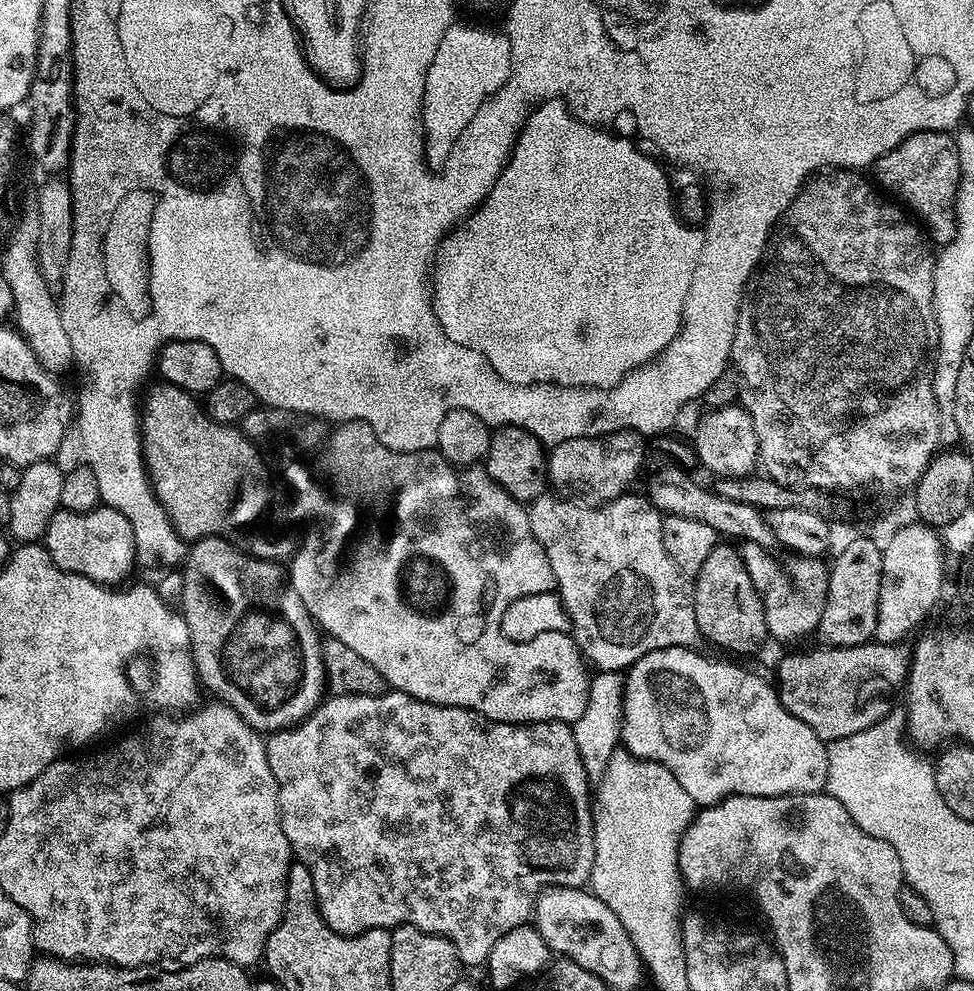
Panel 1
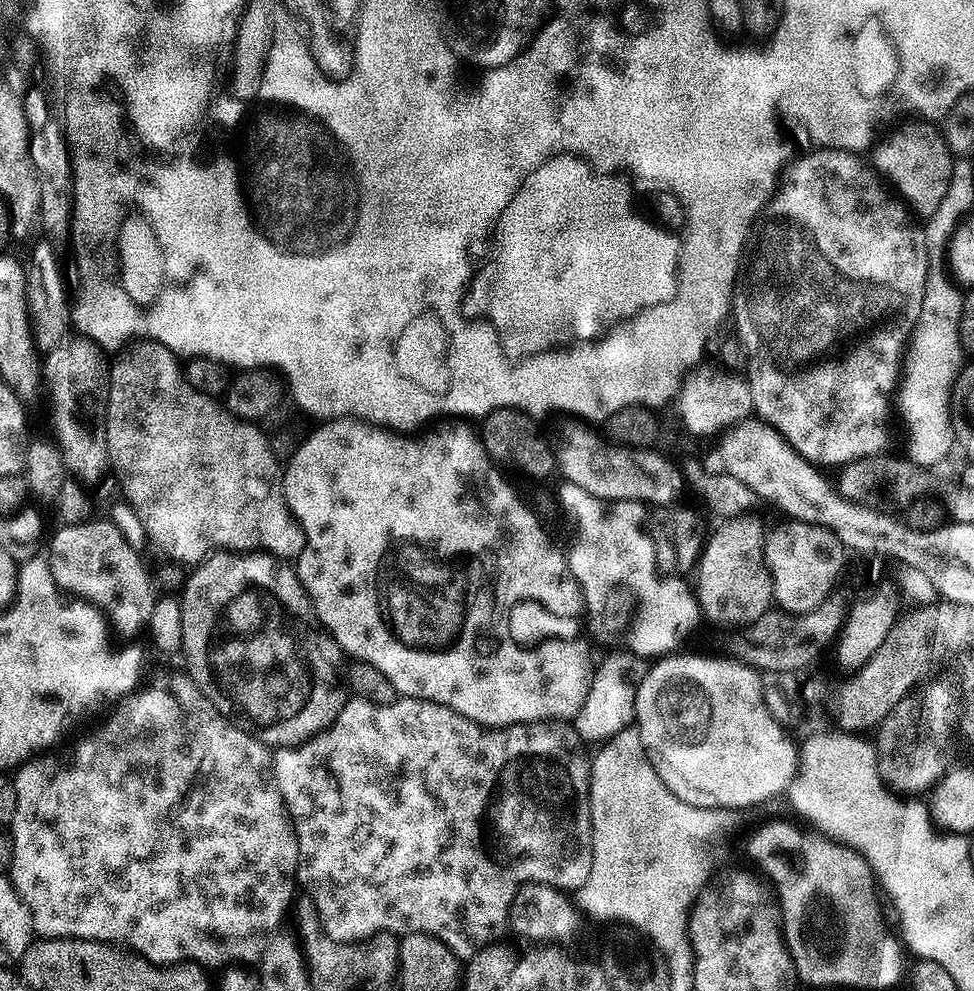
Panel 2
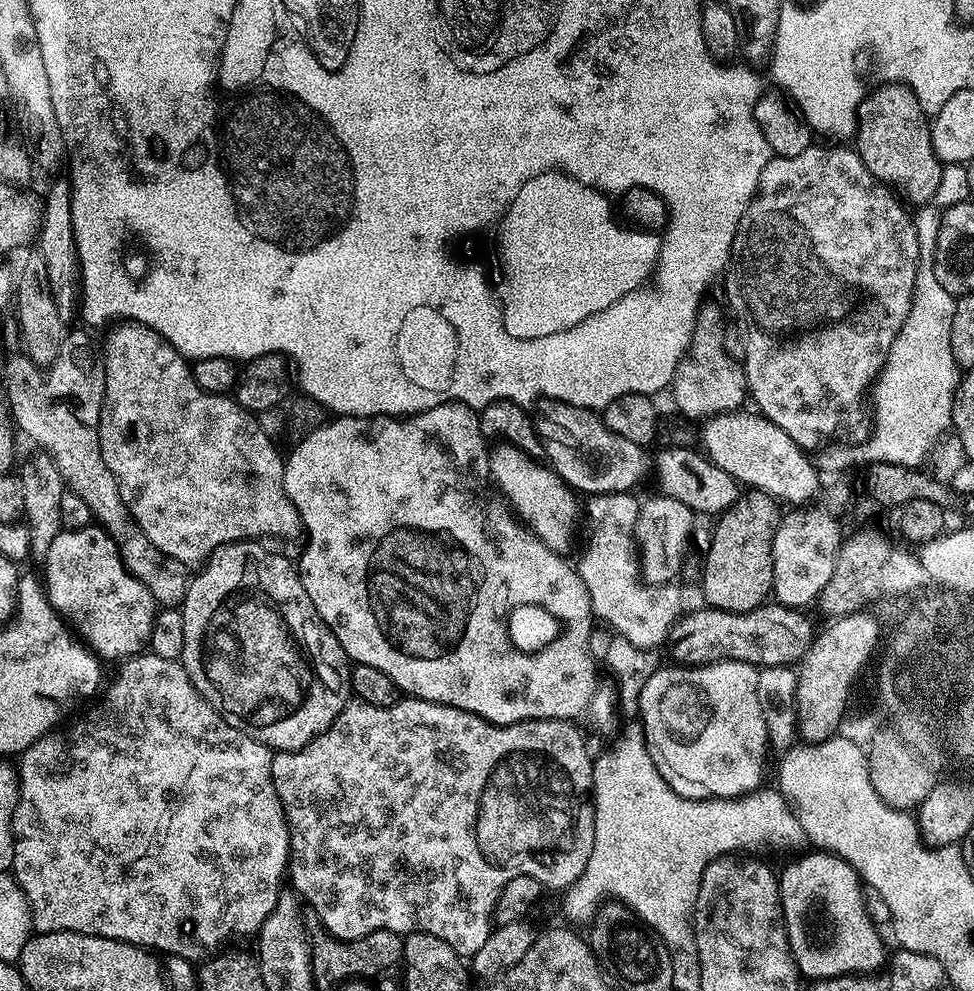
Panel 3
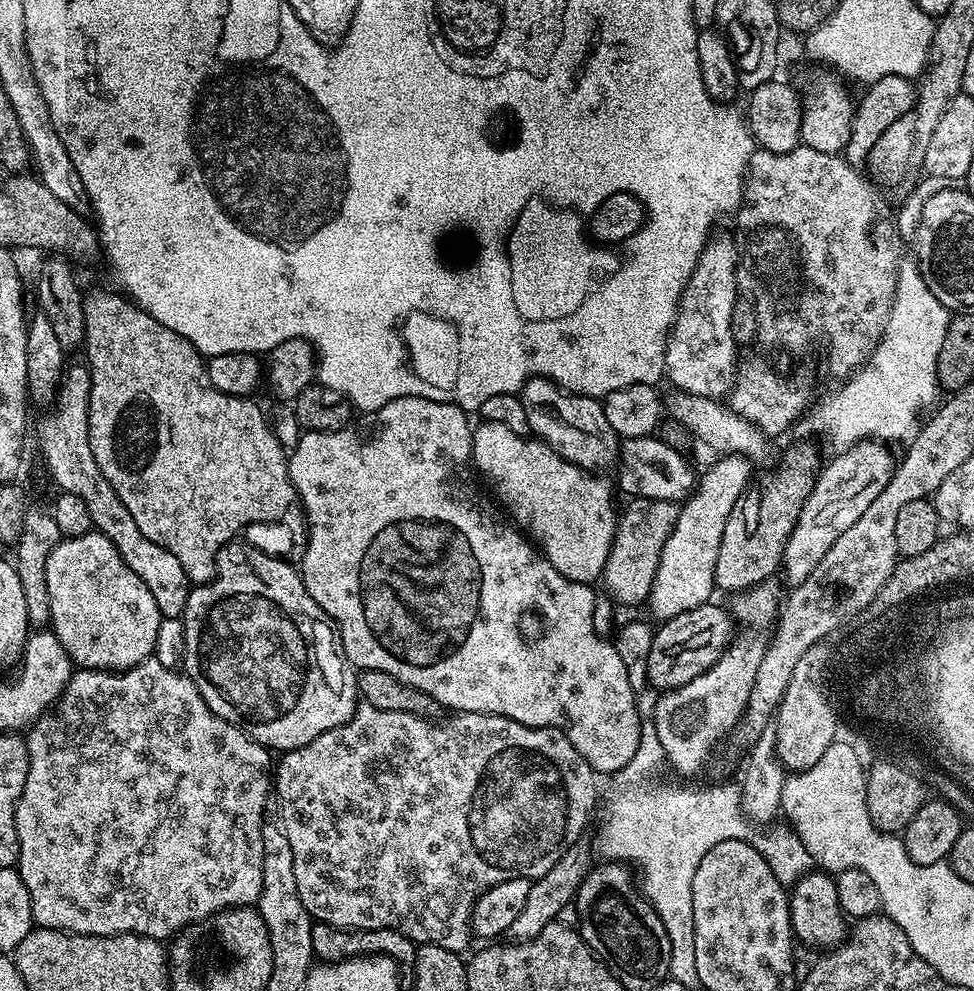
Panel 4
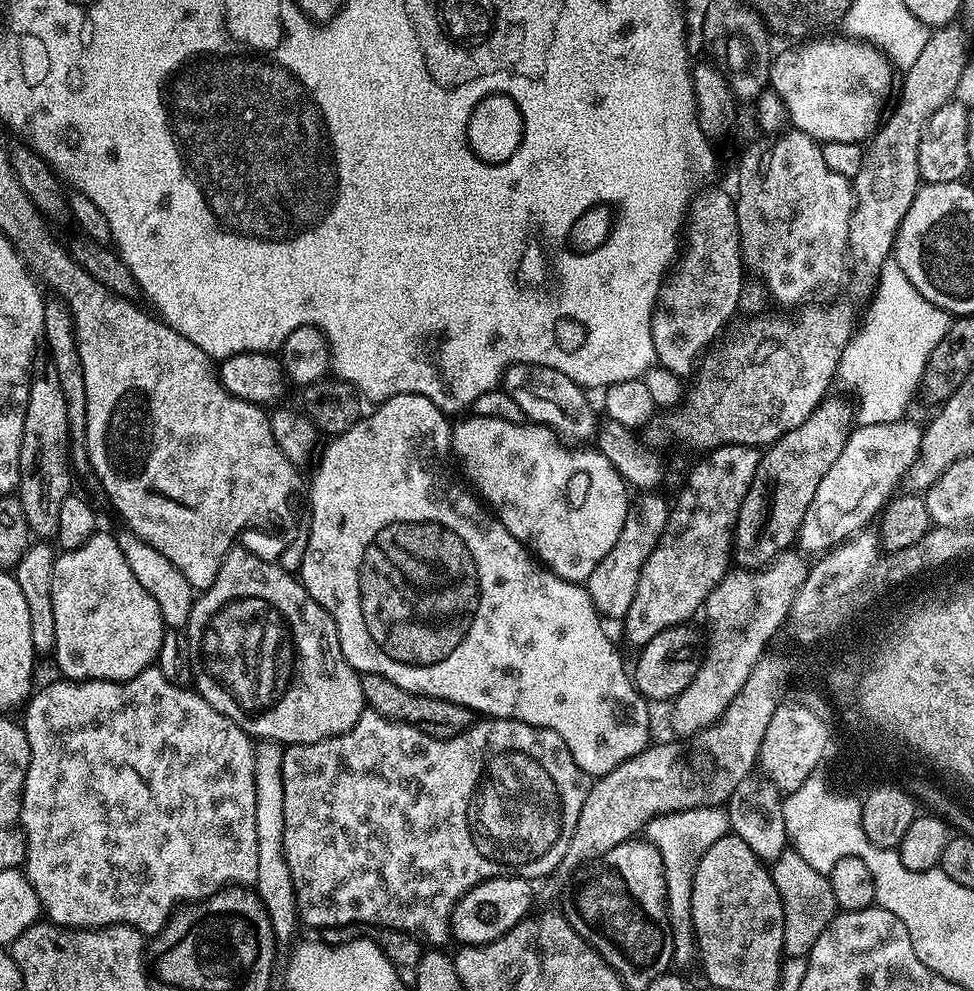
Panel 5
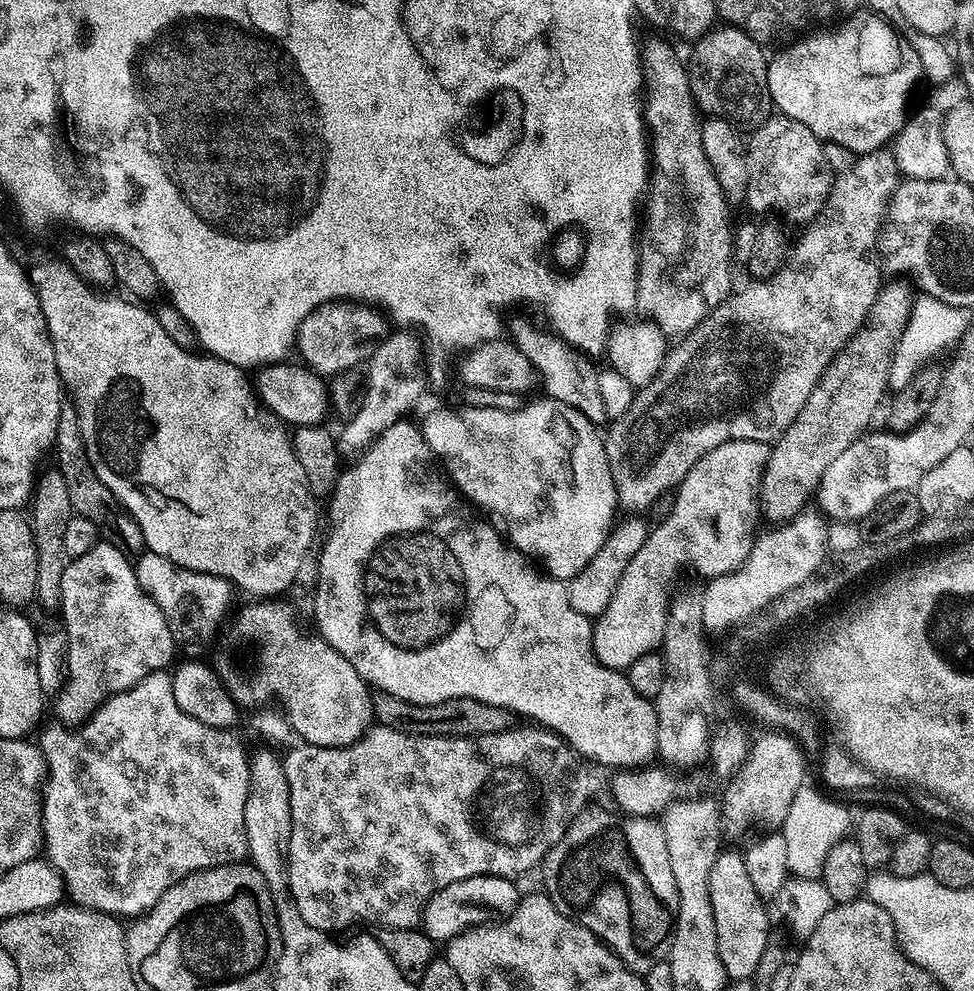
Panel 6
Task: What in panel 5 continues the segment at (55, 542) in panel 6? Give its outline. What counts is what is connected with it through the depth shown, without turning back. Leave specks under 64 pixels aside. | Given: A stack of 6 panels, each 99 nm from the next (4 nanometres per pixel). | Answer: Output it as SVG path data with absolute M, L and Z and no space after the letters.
M51 370L35 375L28 395L28 409L24 419L24 441L20 451L20 487L18 495L26 514L29 533L36 538L55 537L62 502L73 495L74 473L68 459L66 437L66 398L58 386L58 374Z

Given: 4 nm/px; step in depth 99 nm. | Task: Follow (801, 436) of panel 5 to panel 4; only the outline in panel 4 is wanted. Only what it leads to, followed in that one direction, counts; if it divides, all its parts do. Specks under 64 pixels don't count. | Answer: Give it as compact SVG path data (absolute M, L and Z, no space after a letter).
M792 444L784 452L780 465L776 468L776 477L764 484L764 493L760 496L760 517L756 520L756 533L752 540L740 540L739 515L732 515L728 519L728 525L722 536L720 557L716 563L716 588L719 591L735 594L744 591L745 588L752 588L755 584L762 584L771 581L772 575L777 575L784 559L784 547L794 530L794 526L800 521L800 511L806 502L806 498L812 493L812 487L816 485L818 475L818 463L816 464L816 452L808 444Z

